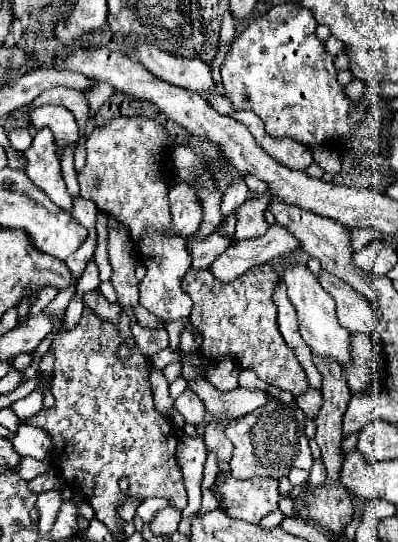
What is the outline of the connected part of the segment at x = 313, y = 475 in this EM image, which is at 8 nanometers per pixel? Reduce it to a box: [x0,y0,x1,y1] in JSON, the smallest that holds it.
[309,459,325,487]

